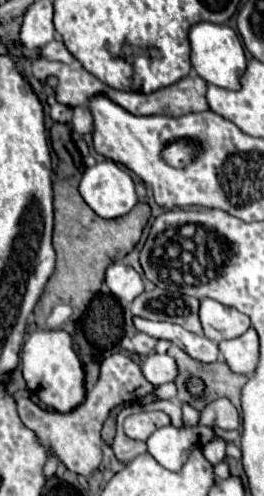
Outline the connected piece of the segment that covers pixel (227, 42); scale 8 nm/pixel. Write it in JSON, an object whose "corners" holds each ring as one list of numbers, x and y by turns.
{"corners":[[198,22,188,32,190,48,192,48,192,68,202,76,208,84,216,84,220,88,234,88,238,84,238,76,246,72,246,56,238,34,226,24,210,24]]}

